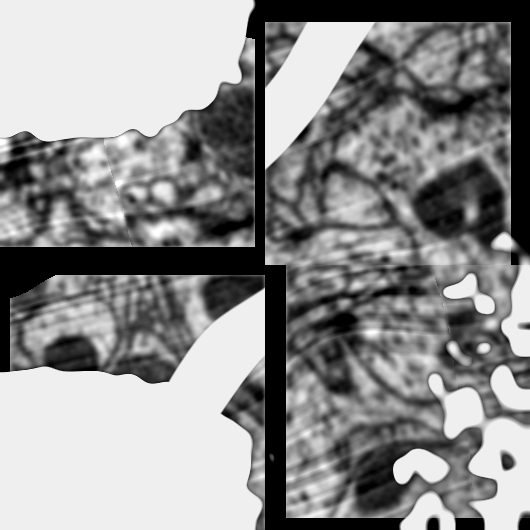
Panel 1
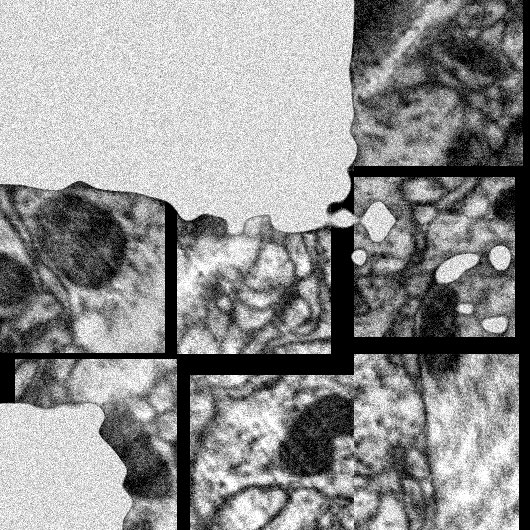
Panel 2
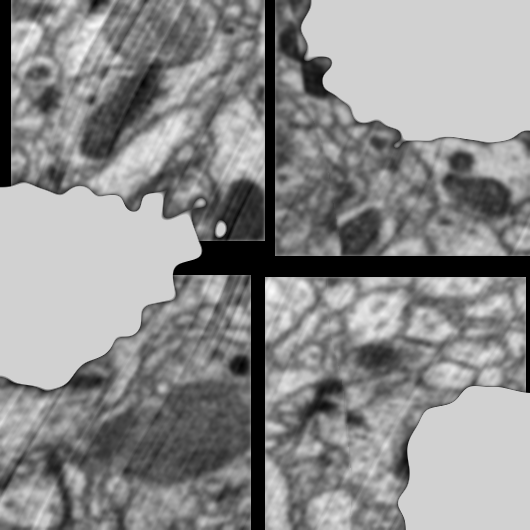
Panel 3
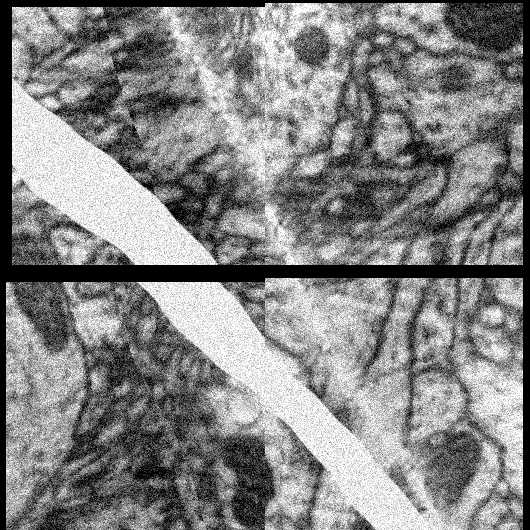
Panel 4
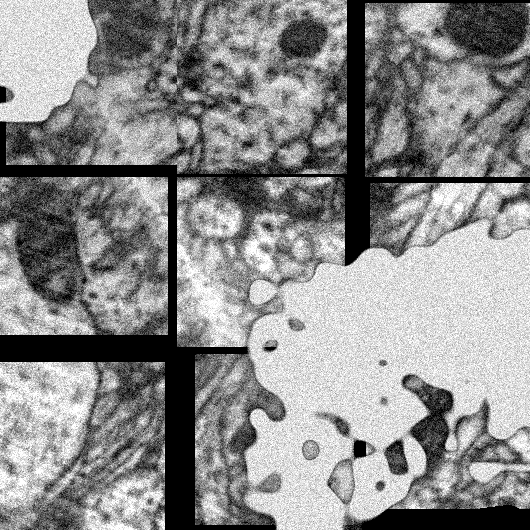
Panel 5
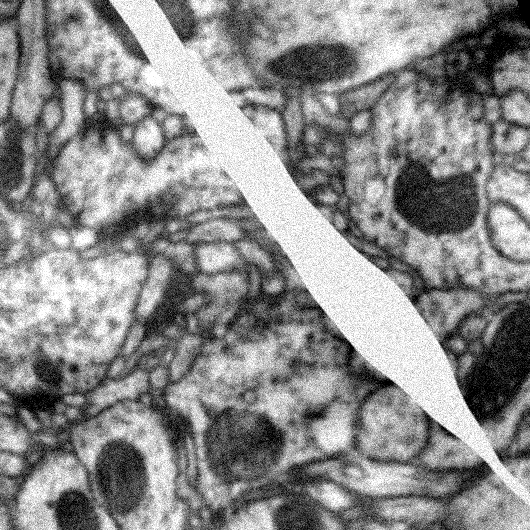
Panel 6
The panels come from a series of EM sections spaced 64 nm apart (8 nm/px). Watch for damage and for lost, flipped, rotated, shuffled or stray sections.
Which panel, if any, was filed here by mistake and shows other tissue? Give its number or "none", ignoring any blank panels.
3

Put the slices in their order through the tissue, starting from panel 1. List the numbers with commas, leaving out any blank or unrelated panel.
1, 2, 6, 4, 5

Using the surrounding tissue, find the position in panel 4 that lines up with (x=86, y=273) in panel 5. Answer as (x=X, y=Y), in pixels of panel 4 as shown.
(x=70, y=296)

